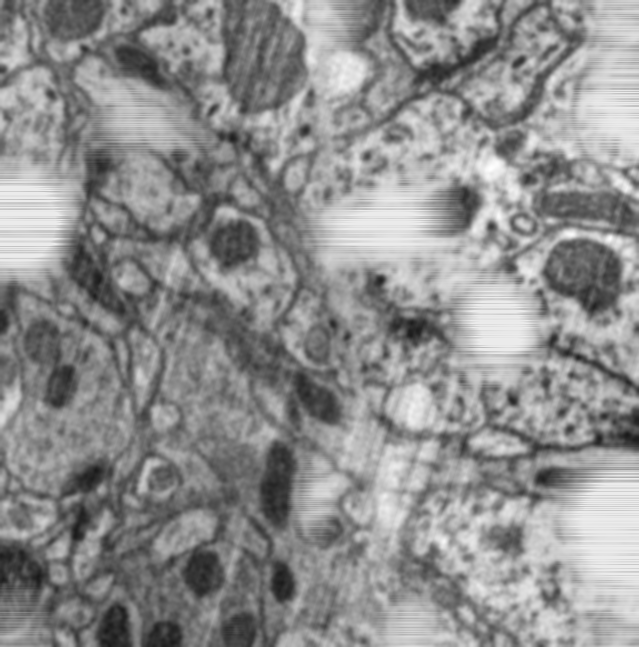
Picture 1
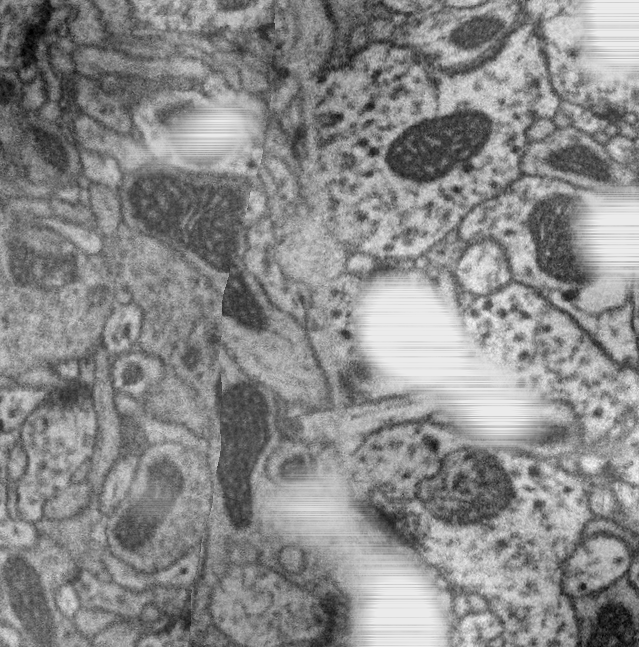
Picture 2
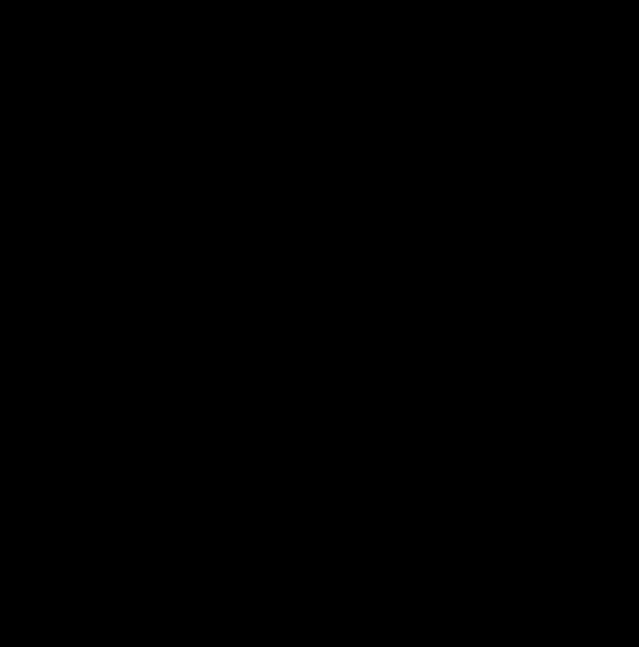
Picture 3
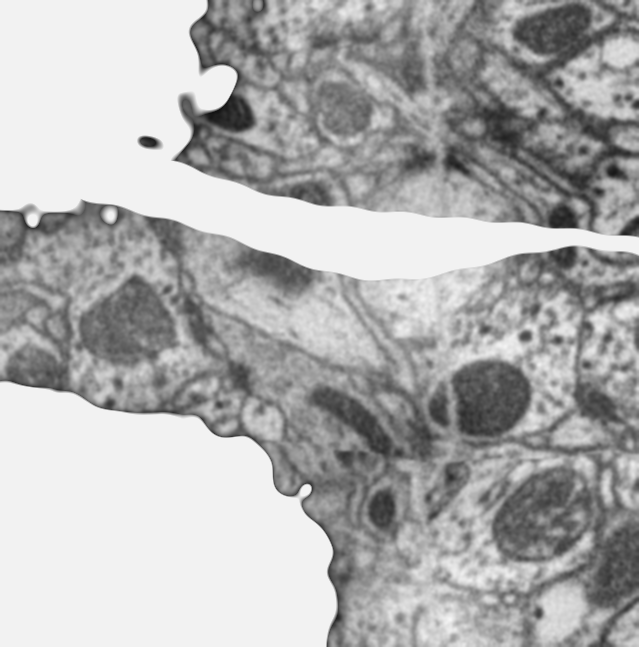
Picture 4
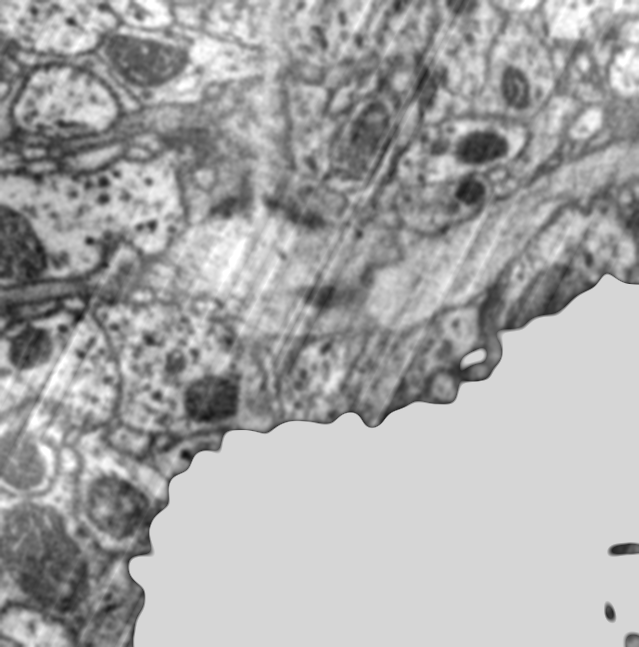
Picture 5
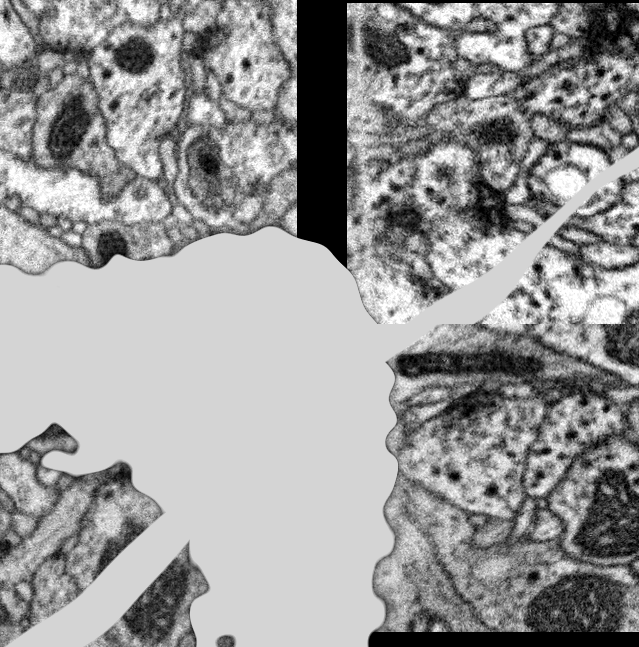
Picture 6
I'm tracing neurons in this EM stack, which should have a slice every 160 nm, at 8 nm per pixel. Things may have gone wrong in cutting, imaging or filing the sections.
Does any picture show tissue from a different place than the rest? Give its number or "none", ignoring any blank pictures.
none

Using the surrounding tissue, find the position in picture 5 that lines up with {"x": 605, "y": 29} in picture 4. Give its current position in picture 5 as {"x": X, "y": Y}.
{"x": 82, "y": 61}

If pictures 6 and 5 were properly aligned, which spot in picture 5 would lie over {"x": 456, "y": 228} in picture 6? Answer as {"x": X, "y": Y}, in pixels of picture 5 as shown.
{"x": 176, "y": 159}

